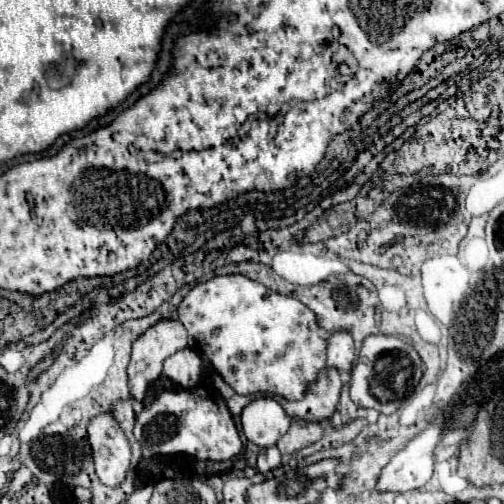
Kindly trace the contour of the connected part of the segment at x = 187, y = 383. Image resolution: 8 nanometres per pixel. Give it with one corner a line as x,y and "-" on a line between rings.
183,348
165,360
165,376
183,388
193,388
201,376
201,358
191,348

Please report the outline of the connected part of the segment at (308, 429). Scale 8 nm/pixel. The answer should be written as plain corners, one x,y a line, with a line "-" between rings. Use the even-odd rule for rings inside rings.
295,418
291,422
291,428
287,430
287,434
283,434
279,438
277,448
281,450
281,454
293,454
299,448
317,442
321,436
323,436
323,424
321,422

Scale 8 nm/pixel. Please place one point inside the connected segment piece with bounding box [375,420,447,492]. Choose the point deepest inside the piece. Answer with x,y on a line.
410,468

